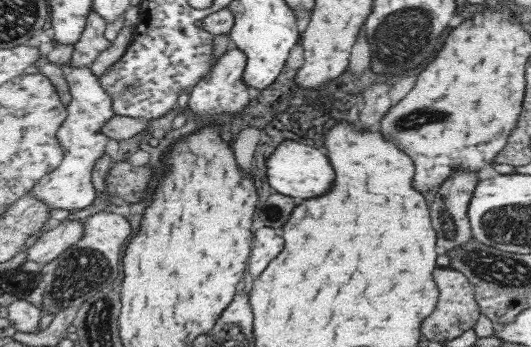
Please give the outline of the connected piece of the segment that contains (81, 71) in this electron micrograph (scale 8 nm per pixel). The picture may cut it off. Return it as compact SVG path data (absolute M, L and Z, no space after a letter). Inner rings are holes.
M69 62L61 64L60 68L71 96L66 106L65 120L55 134L63 148L63 158L55 169L40 178L28 192L51 209L63 208L72 212L96 205L100 201L100 195L91 184L91 168L105 154L105 144L110 138L101 133L101 126L114 113L109 93L103 90L98 76L91 72L91 68L73 68Z

